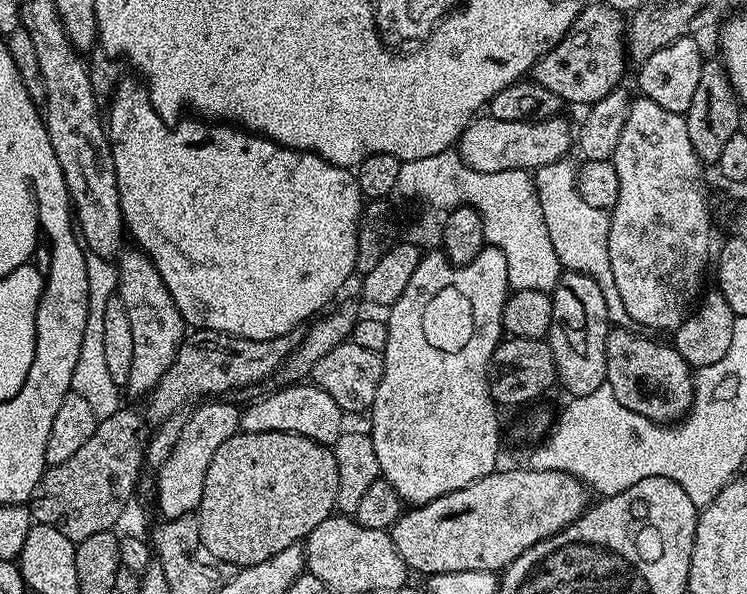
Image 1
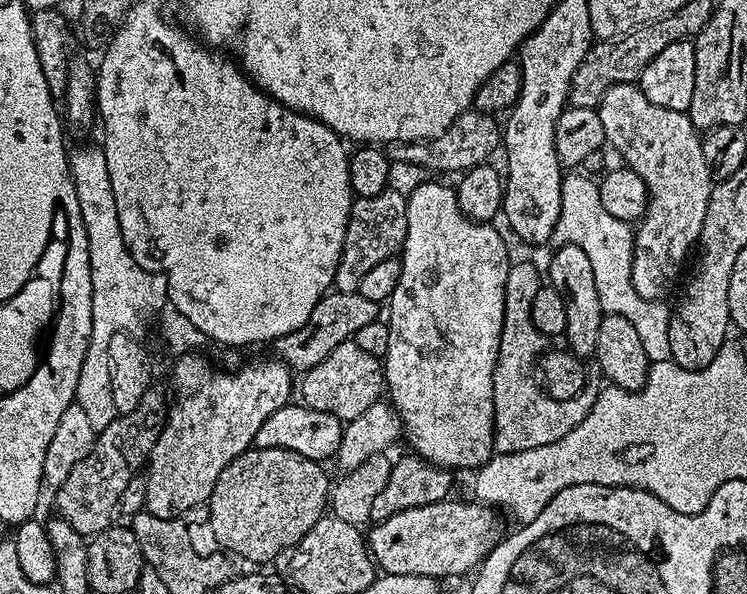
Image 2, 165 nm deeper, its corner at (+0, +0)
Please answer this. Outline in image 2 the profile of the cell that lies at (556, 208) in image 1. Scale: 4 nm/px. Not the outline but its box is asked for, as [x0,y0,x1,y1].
[551,174,671,363]

